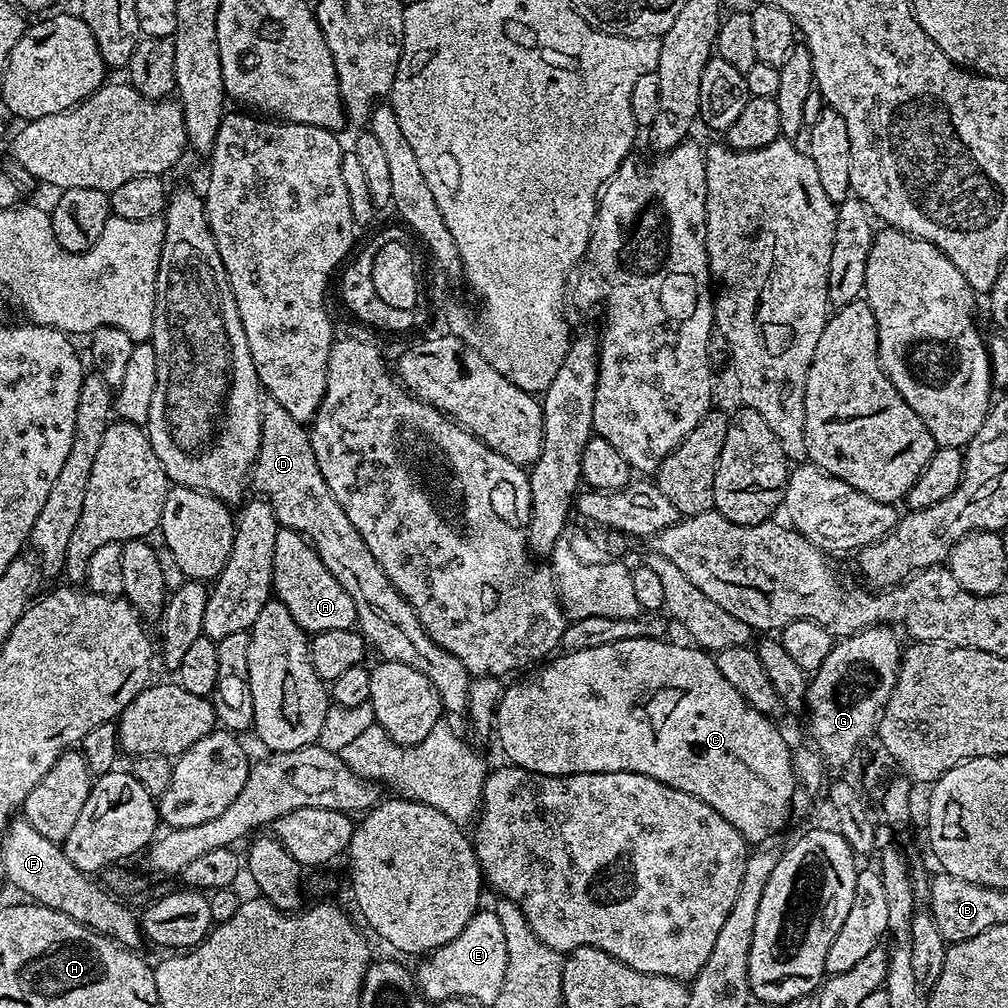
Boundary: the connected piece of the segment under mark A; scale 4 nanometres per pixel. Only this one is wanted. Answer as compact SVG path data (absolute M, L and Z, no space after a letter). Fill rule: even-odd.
M280 528L274 538L274 562L272 563L272 592L290 610L294 622L305 633L315 634L326 630L352 628L356 622L354 602L326 566L312 545L294 530Z

